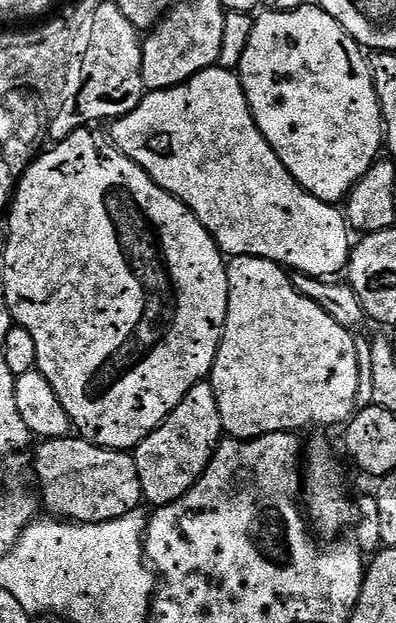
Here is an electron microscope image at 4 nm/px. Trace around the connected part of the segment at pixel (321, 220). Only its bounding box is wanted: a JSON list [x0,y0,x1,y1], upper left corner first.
[108,66,351,278]

